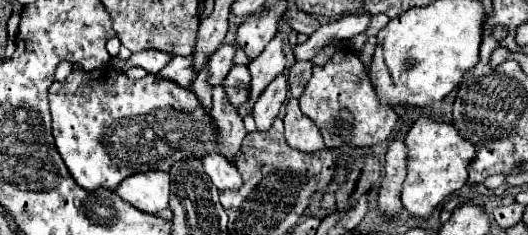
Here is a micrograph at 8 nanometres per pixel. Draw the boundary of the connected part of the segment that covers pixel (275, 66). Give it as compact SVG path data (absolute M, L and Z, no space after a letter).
M278 32L268 46L262 50L262 54L258 58L254 58L250 64L250 74L252 74L252 88L250 88L250 104L246 104L246 108L238 108L240 116L246 116L248 110L252 108L252 104L256 102L256 98L260 96L260 92L274 80L274 76L282 74L286 68L286 56L284 56L284 36Z

